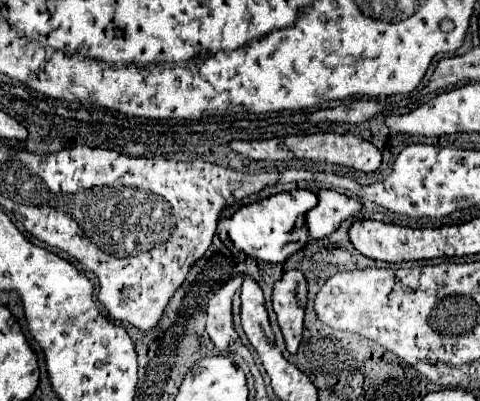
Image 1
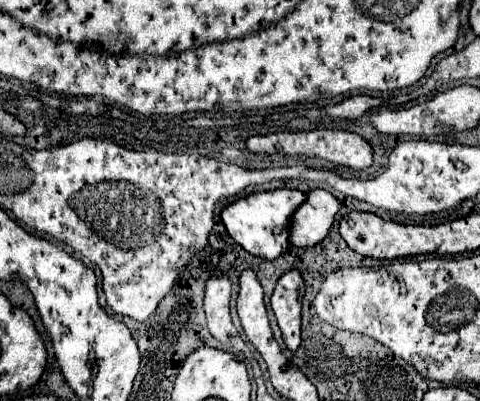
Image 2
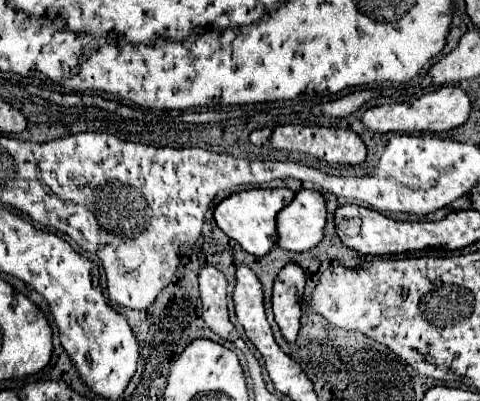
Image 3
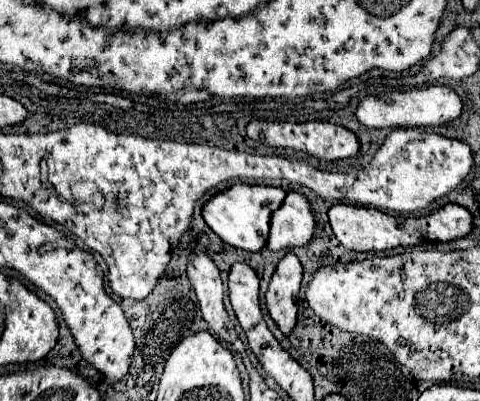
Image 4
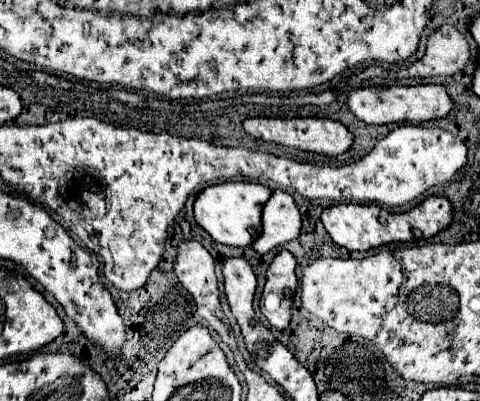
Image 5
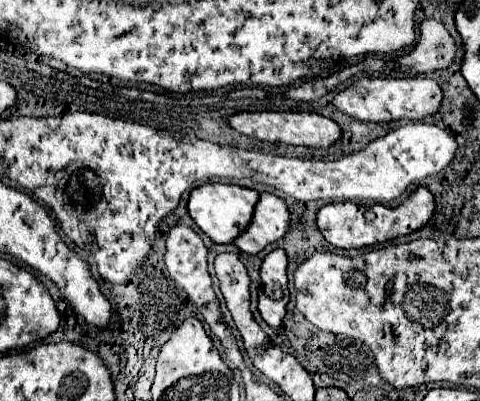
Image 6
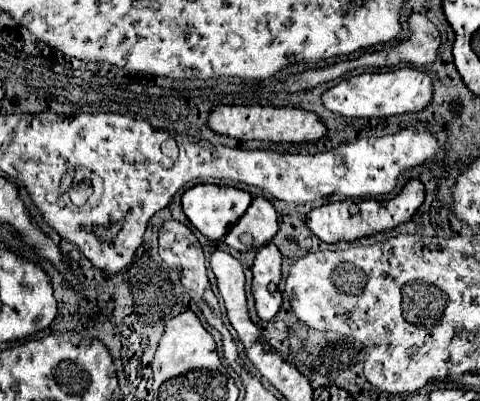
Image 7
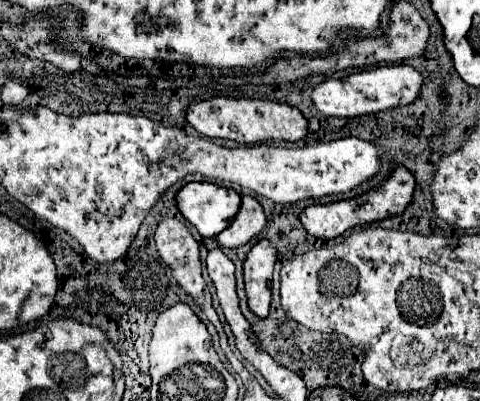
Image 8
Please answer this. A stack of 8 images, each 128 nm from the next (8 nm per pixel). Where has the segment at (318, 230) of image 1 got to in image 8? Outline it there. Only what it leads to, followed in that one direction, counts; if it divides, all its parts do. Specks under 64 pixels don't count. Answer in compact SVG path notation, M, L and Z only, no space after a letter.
M242 196L240 210L232 224L216 236L216 242L222 248L238 248L262 232L266 226L266 216L262 206L252 196Z

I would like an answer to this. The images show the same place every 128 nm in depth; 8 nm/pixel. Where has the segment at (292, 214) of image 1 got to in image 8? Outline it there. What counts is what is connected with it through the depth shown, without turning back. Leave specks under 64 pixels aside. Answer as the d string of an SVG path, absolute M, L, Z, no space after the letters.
M188 182L178 190L176 206L200 236L214 238L240 210L240 194L210 182Z

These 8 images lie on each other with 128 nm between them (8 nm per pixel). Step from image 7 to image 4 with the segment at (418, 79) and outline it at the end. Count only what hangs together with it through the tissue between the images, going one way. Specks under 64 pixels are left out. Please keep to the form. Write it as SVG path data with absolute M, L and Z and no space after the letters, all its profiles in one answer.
M432 84L426 88L410 90L410 92L394 92L386 96L364 96L358 102L356 118L360 124L368 128L420 128L420 126L442 126L462 112L462 100L450 86Z

